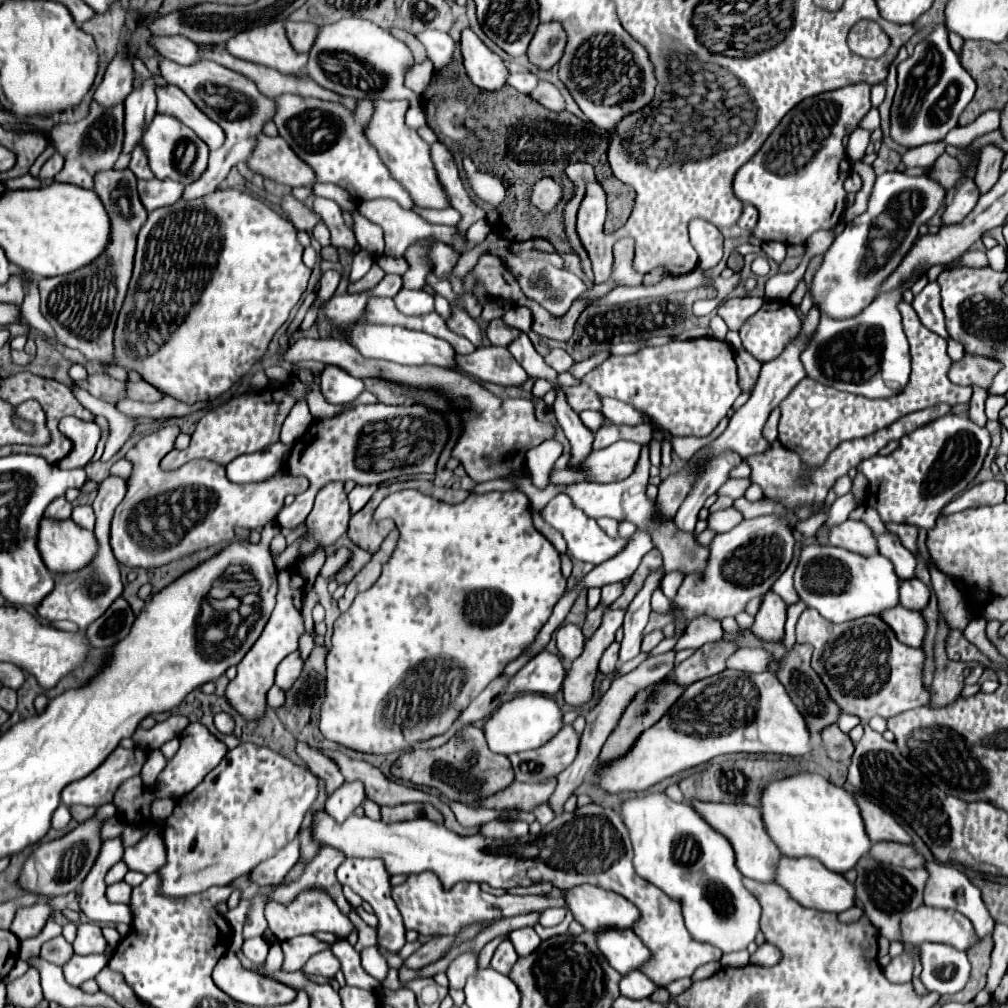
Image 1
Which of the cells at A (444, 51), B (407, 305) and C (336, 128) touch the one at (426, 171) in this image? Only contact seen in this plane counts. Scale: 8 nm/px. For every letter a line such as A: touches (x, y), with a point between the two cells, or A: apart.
A: apart
B: apart
C: touches (383, 159)

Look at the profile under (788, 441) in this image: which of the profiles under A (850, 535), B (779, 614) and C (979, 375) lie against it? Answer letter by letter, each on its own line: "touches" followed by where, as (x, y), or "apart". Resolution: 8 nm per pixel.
A: apart
B: apart
C: touches (955, 383)

